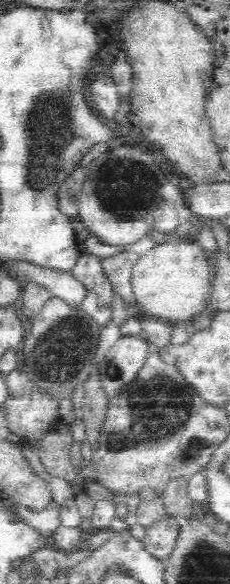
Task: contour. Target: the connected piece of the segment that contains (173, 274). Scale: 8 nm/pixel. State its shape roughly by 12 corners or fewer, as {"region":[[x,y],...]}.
{"region":[[165,240],[138,258],[137,308],[174,325],[207,309],[209,260]]}

